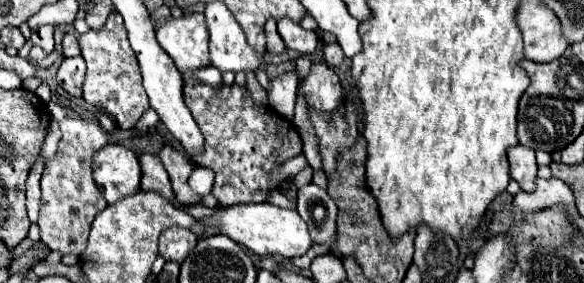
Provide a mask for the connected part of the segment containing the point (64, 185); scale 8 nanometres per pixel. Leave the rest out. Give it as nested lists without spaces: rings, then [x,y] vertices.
[[[65,118],[61,124],[61,142],[55,158],[45,168],[41,178],[43,206],[39,216],[41,242],[59,254],[81,256],[87,246],[87,236],[93,218],[107,206],[97,184],[91,178],[91,156],[107,144],[107,132],[95,124],[81,118]]]

